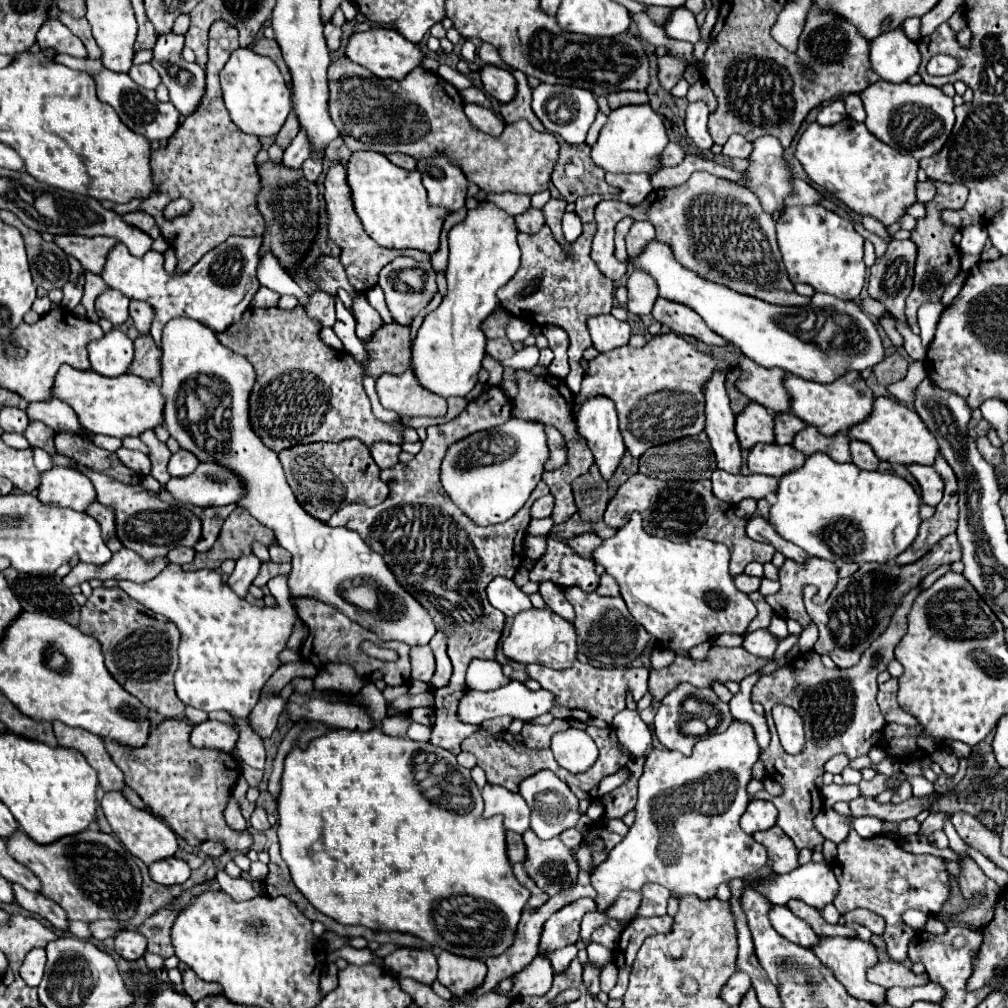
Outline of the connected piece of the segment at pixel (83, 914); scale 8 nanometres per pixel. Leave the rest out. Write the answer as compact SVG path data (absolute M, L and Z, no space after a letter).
M84 830L76 836L66 836L54 844L42 846L28 840L24 832L16 832L6 844L10 856L32 870L42 882L42 894L60 904L70 920L130 920L134 916L142 894L142 876L134 856L114 836L98 830Z

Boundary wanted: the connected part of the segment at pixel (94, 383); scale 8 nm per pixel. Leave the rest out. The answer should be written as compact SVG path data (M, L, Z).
M64 364L58 370L52 394L54 398L66 402L78 414L82 428L92 434L104 434L124 440L126 436L140 436L146 430L154 430L164 422L164 396L160 394L158 384L152 380L142 380L134 374L108 378Z

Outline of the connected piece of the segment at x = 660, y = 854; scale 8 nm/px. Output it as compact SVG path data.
M732 722L726 732L700 738L694 746L692 756L684 756L676 750L652 748L646 756L644 774L638 782L638 802L634 808L636 820L624 840L608 854L608 860L592 872L592 886L596 886L598 890L598 910L604 912L622 890L630 888L640 892L642 886L648 882L656 882L670 890L694 894L700 900L708 900L716 896L718 884L732 878L744 878L756 870L760 872L756 872L756 876L748 876L748 882L770 878L774 872L772 862L766 864L768 856L764 852L764 846L758 844L752 836L744 834L738 826L738 820L748 806L746 784L752 778L752 766L758 760L758 752L760 748L754 732L744 722Z

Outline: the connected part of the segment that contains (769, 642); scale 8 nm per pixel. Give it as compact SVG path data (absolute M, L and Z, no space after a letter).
M756 630L756 632L748 632L744 636L742 642L744 650L754 654L754 656L762 656L762 658L772 658L774 650L778 646L778 638L772 636L768 630Z

